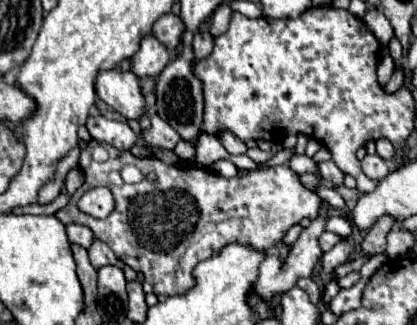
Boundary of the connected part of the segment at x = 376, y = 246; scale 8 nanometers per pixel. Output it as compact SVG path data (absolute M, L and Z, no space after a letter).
M384 214L378 218L378 222L370 228L370 232L364 236L360 250L366 256L374 256L374 254L384 254L386 248L386 236L390 232L390 228L394 226L396 218L392 218L390 214Z

